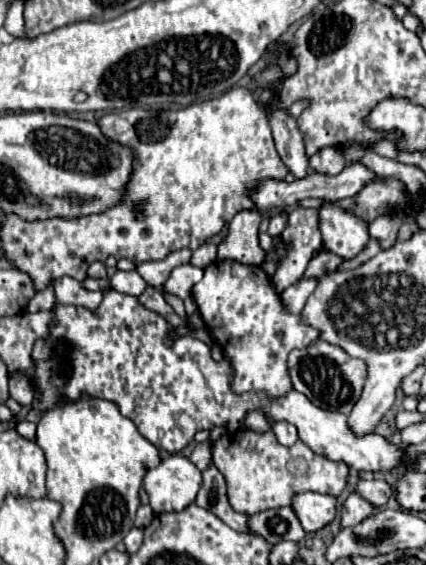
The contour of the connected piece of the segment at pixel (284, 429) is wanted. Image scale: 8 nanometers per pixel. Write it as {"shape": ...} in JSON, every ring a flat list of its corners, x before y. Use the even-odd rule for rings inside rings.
{"shape":[[275,422,273,426,273,432,277,436,277,440,283,444,283,446,293,446,299,438,297,438,297,428,289,422]]}

